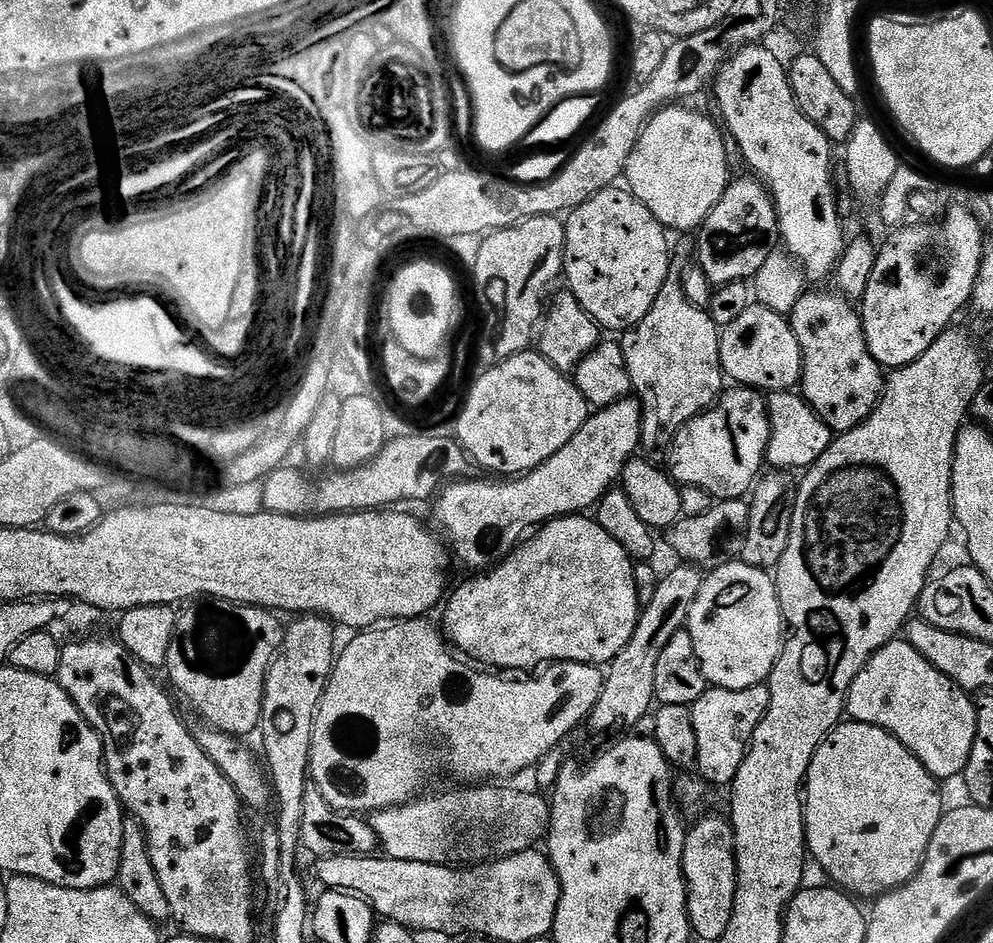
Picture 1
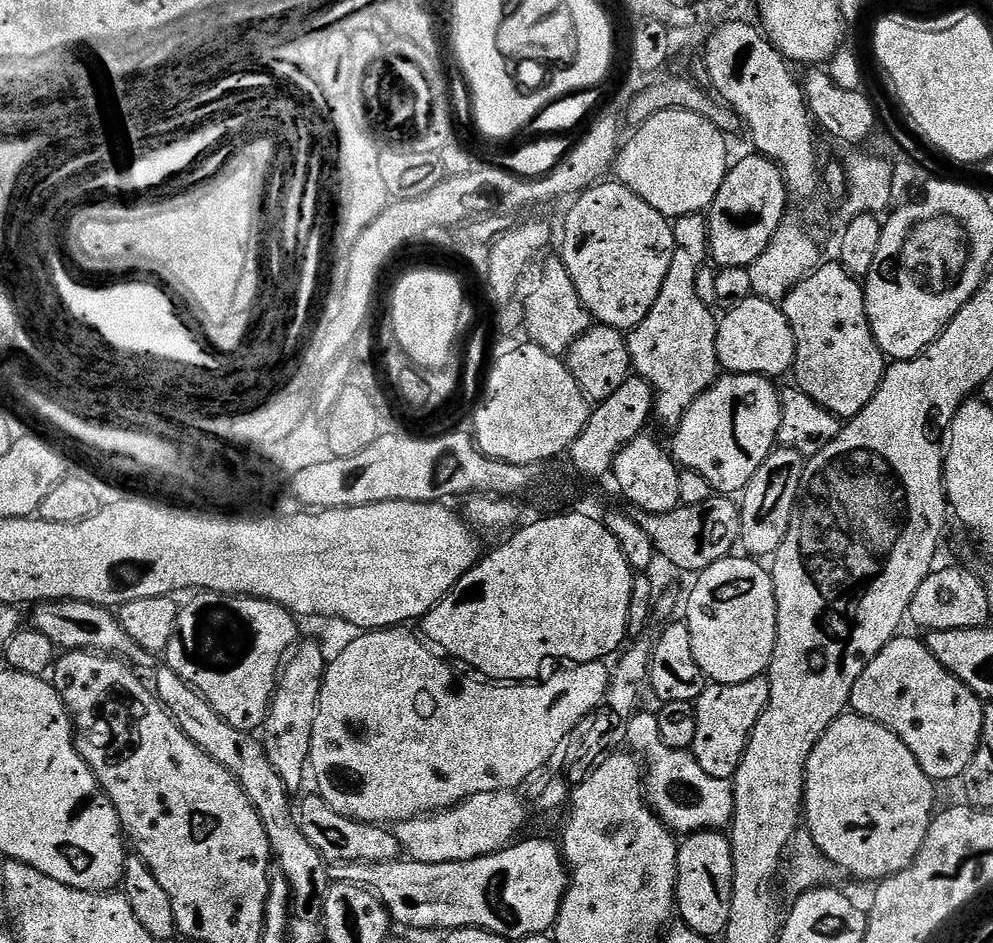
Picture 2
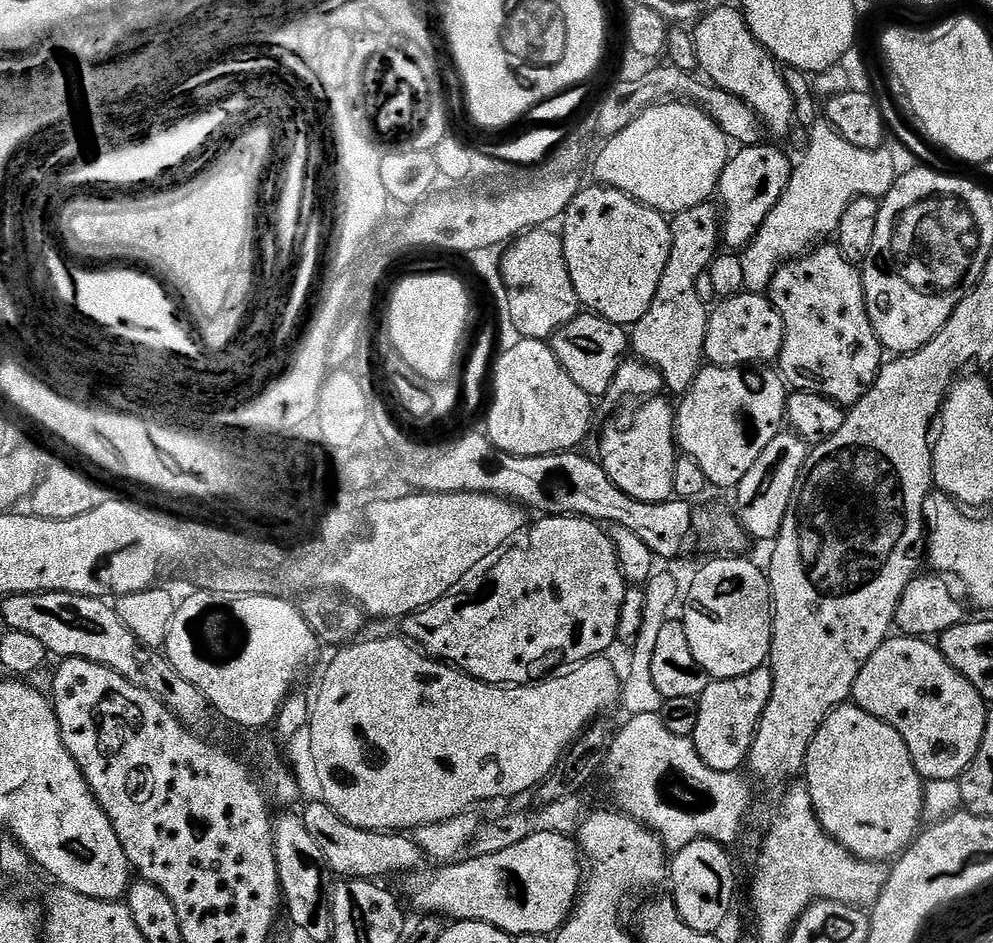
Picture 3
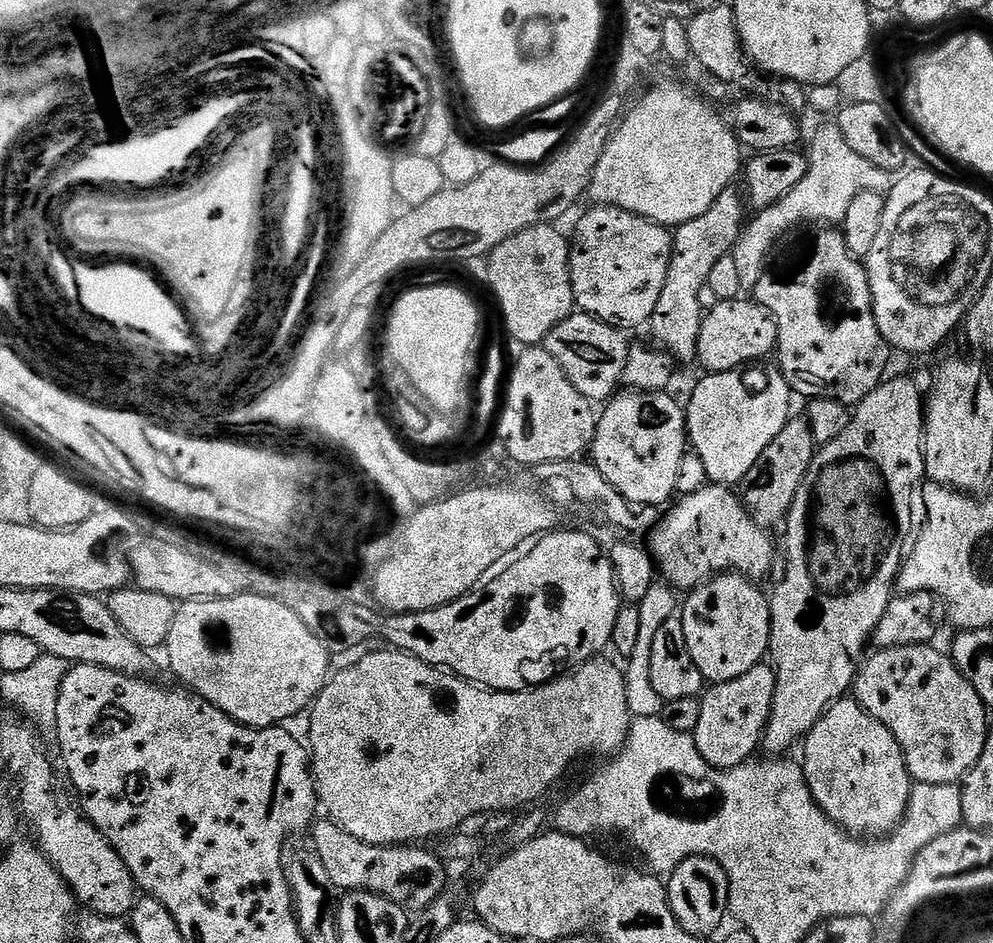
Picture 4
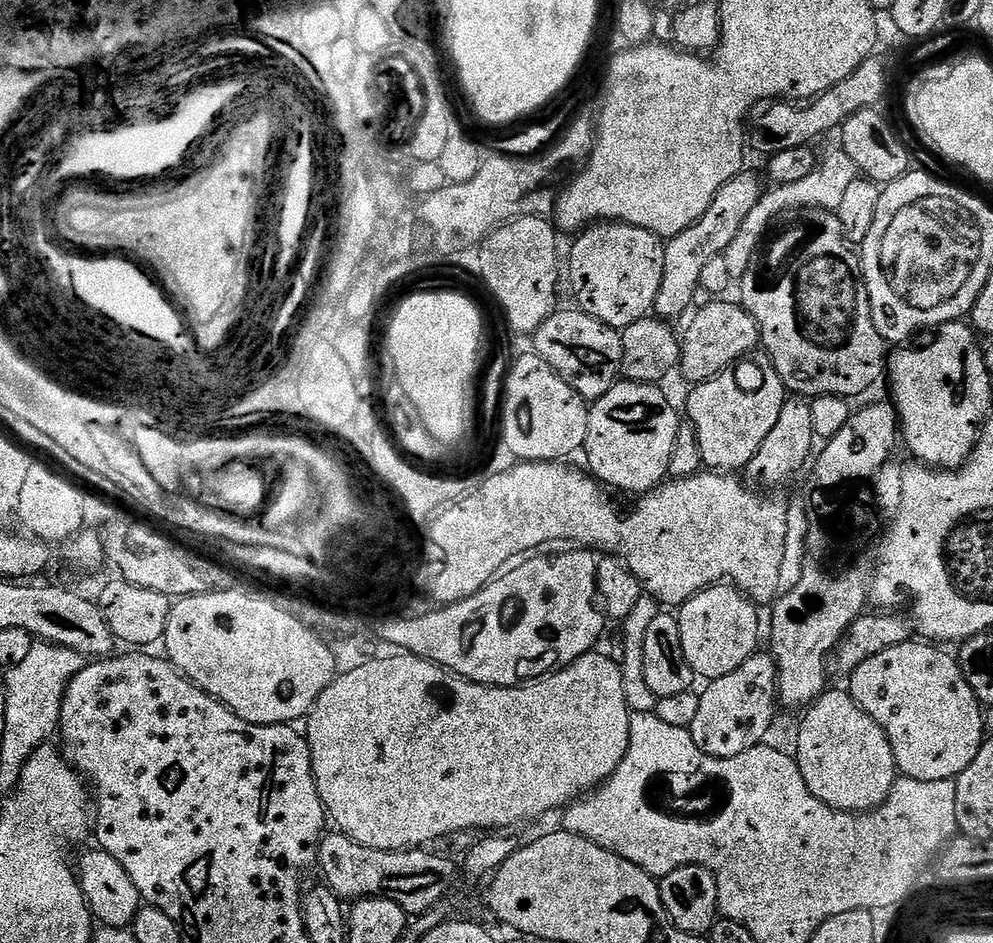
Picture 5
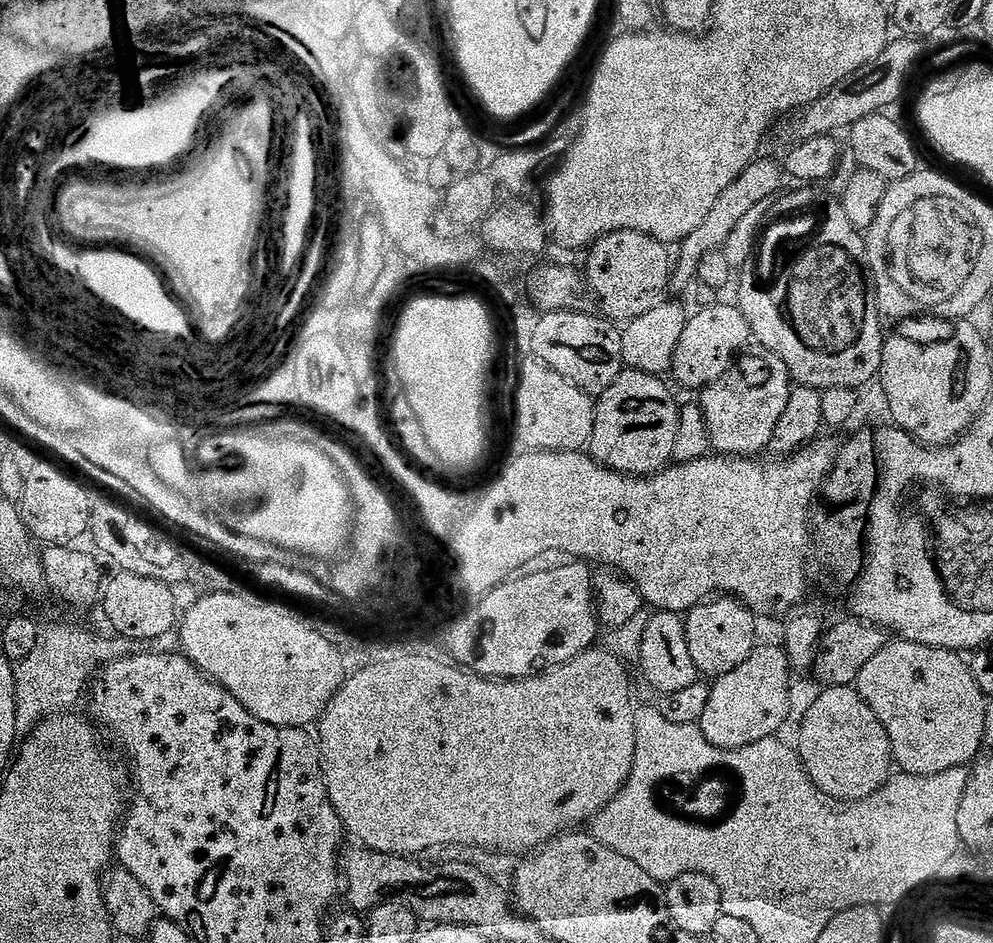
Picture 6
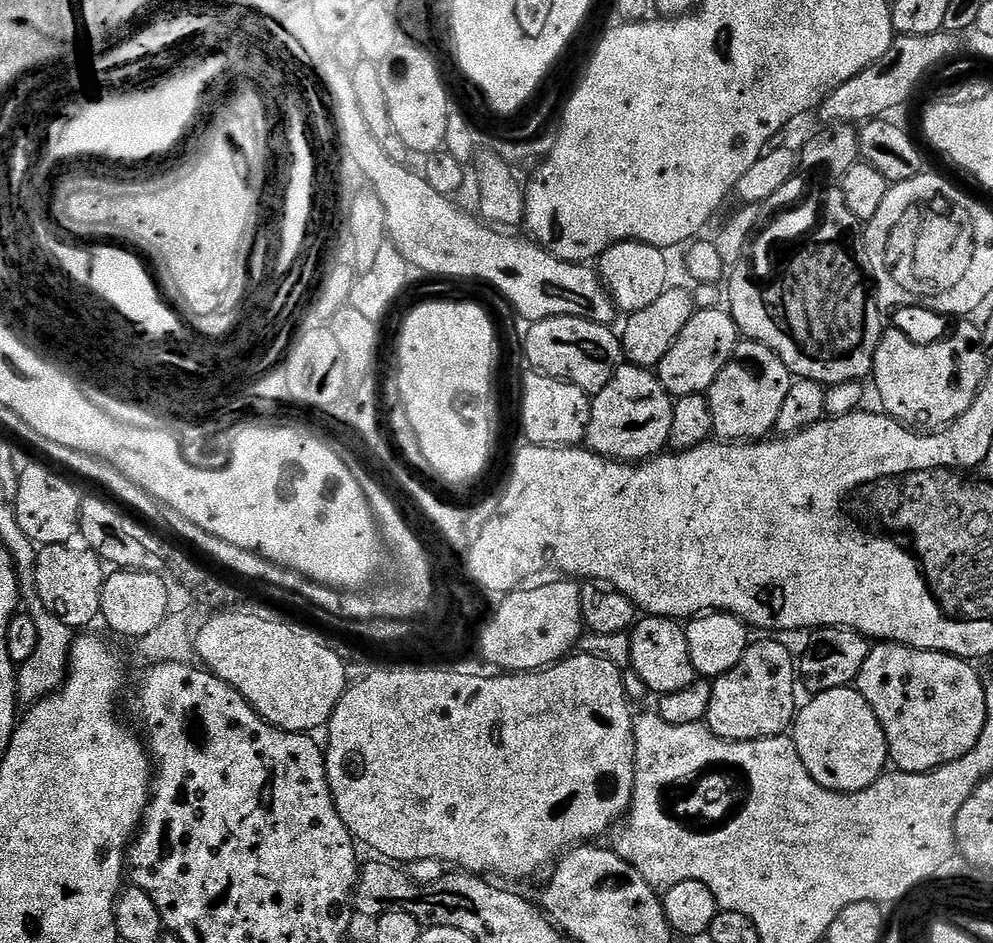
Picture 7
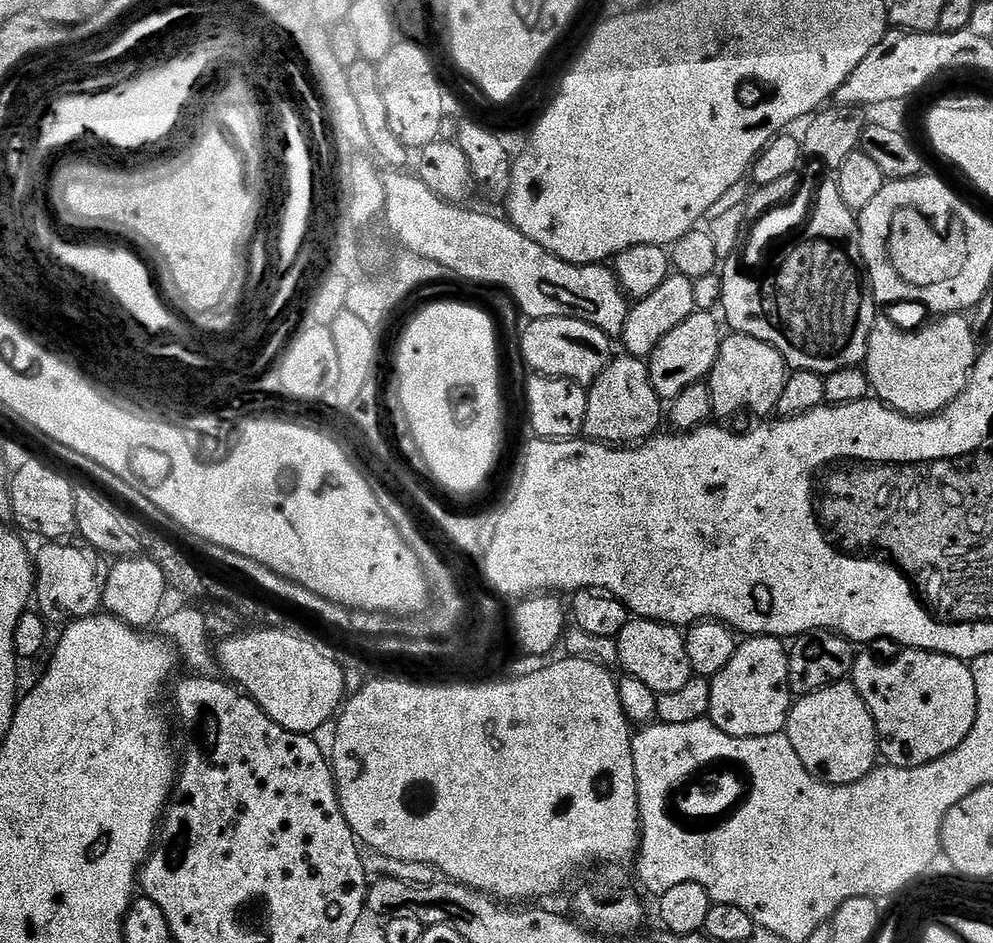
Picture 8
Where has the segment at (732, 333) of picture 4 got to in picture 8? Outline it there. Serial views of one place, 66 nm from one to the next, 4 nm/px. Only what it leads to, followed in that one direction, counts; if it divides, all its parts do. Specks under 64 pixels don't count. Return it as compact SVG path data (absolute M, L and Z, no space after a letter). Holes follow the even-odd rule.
M695 312L686 322L674 326L662 342L646 358L650 382L660 395L661 401L671 402L690 386L707 381L714 362L718 362L718 352L722 339L722 324L711 312Z

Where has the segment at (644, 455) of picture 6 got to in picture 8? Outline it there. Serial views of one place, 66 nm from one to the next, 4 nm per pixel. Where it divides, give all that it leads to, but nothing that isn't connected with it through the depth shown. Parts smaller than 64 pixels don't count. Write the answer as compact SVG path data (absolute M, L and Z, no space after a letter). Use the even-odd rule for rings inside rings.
M627 354L617 355L606 366L606 370L602 370L602 374L598 374L598 378L594 378L594 382L587 385L586 391L588 401L586 402L586 422L583 435L587 439L613 446L632 446L661 431L662 401L650 382L647 363L641 357Z

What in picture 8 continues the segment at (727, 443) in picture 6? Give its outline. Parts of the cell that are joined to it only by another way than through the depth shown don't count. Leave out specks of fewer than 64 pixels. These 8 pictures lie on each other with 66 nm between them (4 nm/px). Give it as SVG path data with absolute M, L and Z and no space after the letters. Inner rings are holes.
M741 332L725 335L720 341L718 362L714 362L707 385L712 395L712 410L717 417L736 416L739 412L753 412L756 418L768 418L776 412L778 398L790 375L784 355L758 338L750 338Z

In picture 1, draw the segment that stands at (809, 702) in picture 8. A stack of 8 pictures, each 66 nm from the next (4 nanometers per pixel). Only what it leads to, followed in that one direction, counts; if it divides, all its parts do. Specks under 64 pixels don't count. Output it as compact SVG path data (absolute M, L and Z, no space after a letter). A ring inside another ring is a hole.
M855 722L837 724L818 746L802 789L804 838L811 859L813 856L828 871L833 885L857 897L875 898L907 884L922 866L930 838L946 811L939 787L920 759L884 728Z

